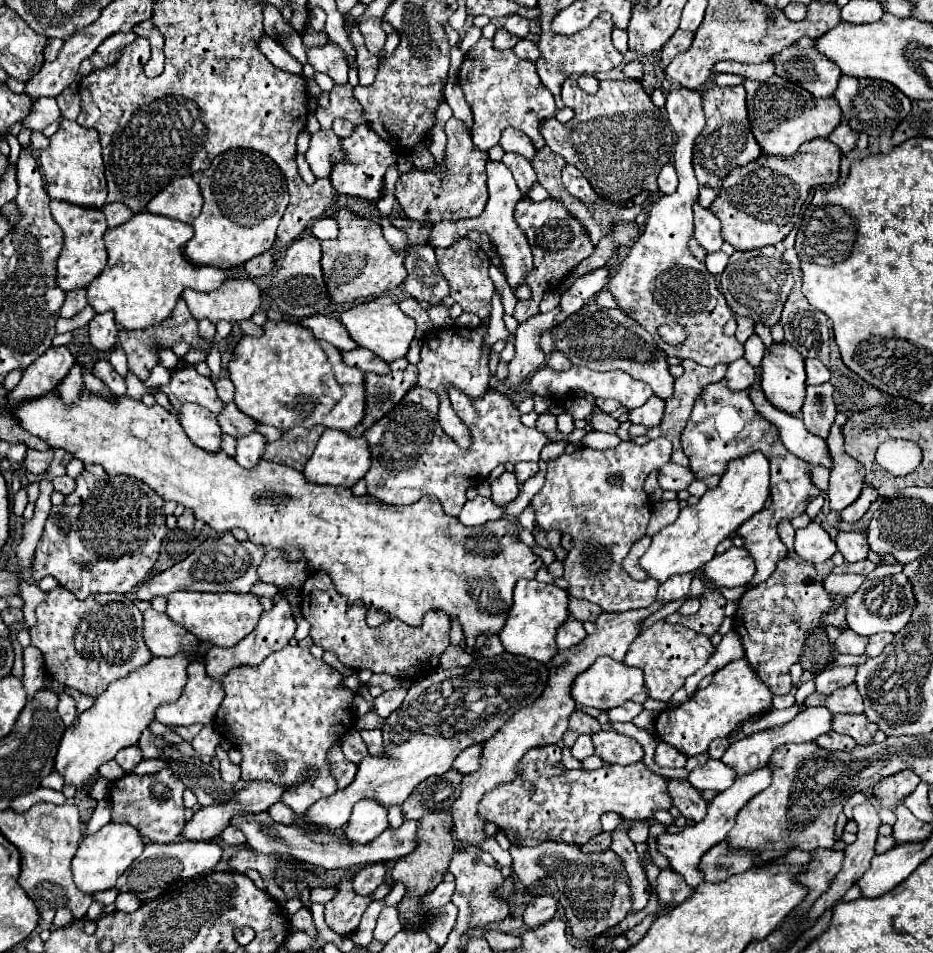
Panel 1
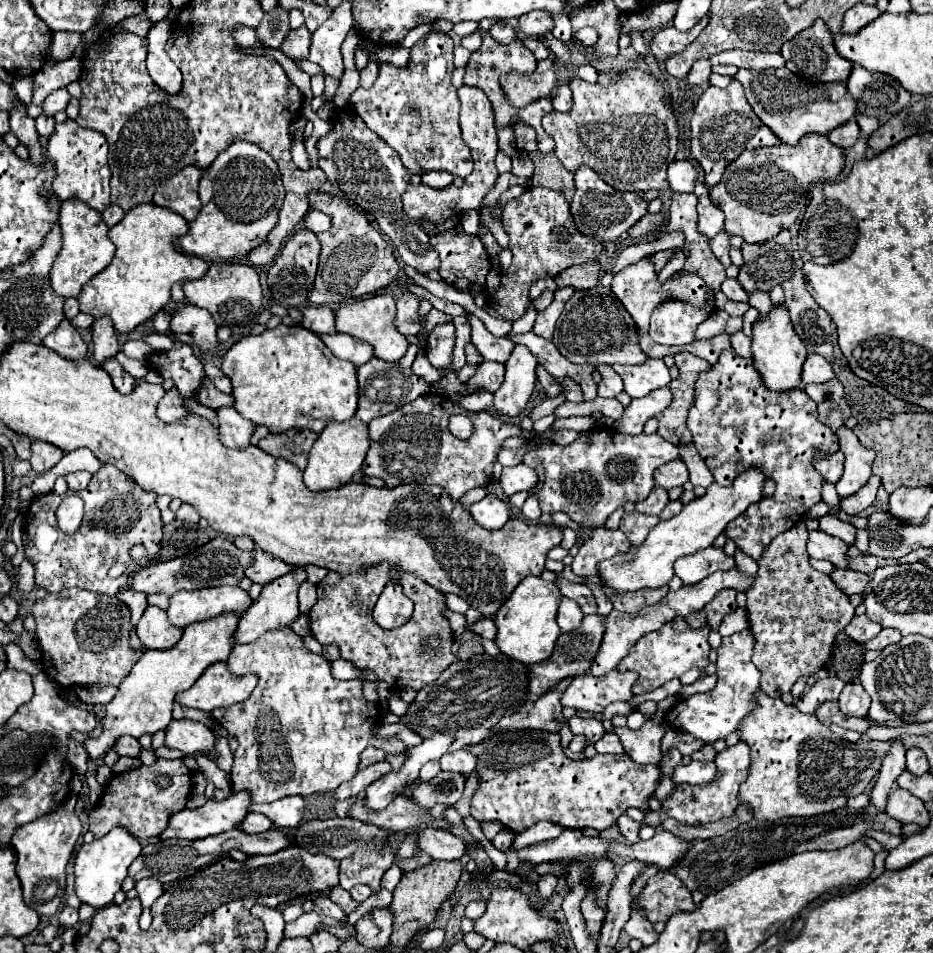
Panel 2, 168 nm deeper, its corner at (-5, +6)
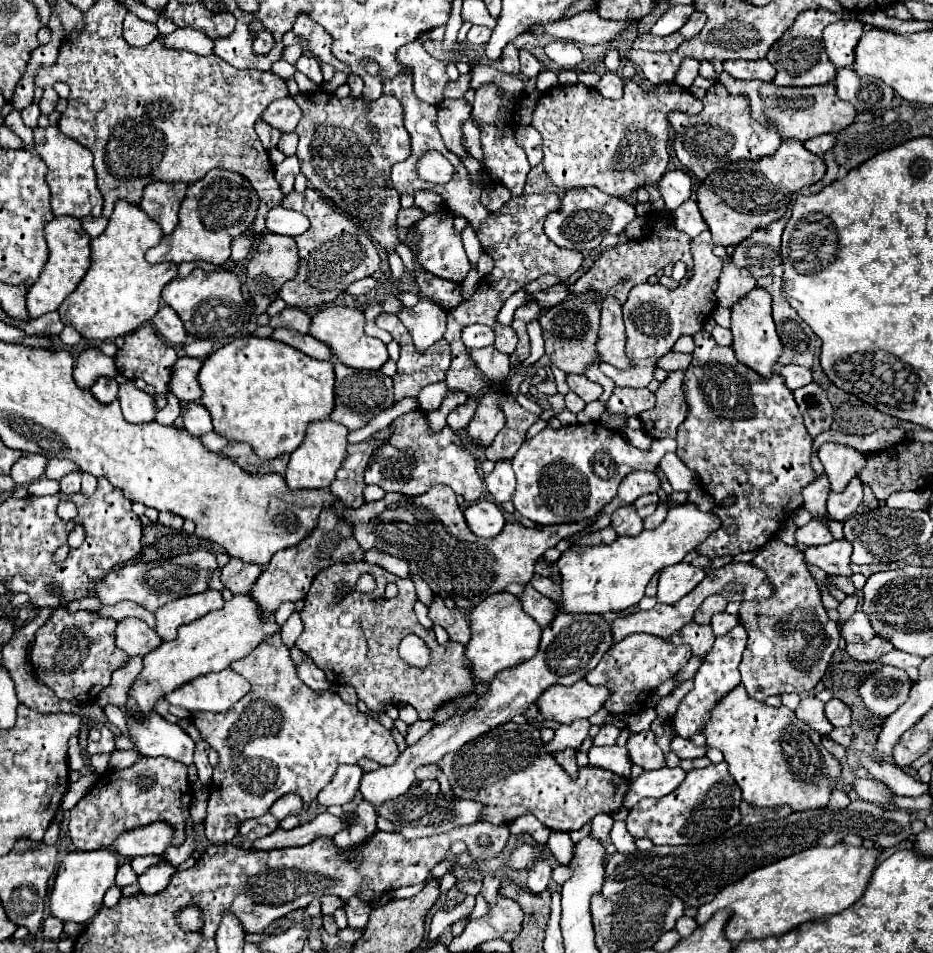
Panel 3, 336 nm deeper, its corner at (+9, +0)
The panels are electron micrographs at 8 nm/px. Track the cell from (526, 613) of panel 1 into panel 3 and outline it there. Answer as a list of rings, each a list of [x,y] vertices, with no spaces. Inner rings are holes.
[[[498,592],[482,600],[470,614],[470,628],[472,638],[466,646],[466,656],[472,662],[472,674],[484,682],[492,682],[498,672],[536,656],[542,634],[540,624],[522,610],[522,602],[510,592]]]

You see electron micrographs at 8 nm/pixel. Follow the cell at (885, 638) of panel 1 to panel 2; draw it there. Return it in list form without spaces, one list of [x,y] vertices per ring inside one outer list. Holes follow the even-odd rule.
[[[884,628],[876,638],[868,640],[864,646],[866,646],[868,650],[882,650],[882,648],[886,648],[888,644],[896,644],[896,642],[900,642],[900,640],[902,640],[902,634],[900,634],[898,630],[894,630],[894,628]]]

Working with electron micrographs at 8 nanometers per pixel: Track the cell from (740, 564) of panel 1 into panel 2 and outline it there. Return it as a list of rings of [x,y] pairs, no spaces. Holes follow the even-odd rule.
[[[710,546],[708,550],[700,550],[700,554],[692,554],[688,558],[676,560],[674,574],[684,584],[698,584],[700,580],[704,580],[712,572],[716,572],[716,570],[730,570],[734,566],[736,566],[734,558],[726,556],[722,548]]]

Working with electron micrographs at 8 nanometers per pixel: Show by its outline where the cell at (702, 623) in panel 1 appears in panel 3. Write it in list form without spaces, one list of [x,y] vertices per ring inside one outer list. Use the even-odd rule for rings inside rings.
[[[710,596],[710,598],[706,598],[706,602],[700,604],[700,608],[696,610],[694,622],[698,622],[698,624],[710,624],[710,618],[716,612],[724,612],[726,610],[726,604],[728,602],[722,596]]]

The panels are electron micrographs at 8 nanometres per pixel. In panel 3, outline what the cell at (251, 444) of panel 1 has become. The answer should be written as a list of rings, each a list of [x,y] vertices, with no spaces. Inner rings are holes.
[[[194,402],[188,404],[188,410],[184,414],[184,426],[194,436],[202,436],[202,434],[214,430],[210,412],[206,412],[206,408],[202,408],[202,404],[194,404]]]

